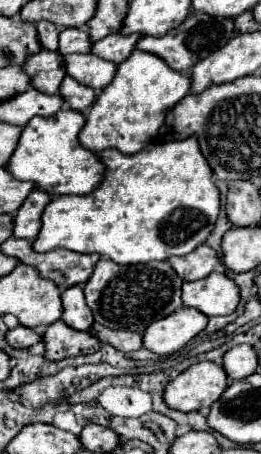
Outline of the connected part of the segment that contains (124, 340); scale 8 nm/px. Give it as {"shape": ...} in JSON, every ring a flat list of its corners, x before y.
{"shape":[[94,323,90,333,94,337,98,337,102,343,110,343,112,347,116,347,118,351,124,351,124,353,136,351,142,347,142,335,134,333,134,331,120,331,120,329,114,331,114,329,106,329,104,325]]}

